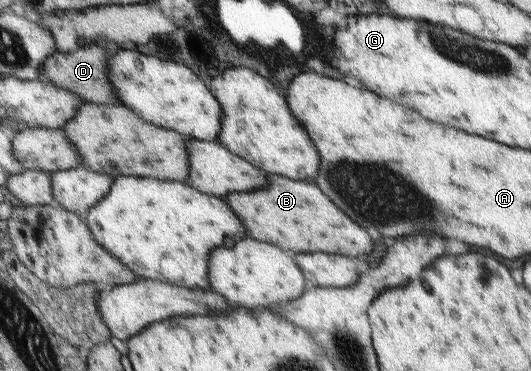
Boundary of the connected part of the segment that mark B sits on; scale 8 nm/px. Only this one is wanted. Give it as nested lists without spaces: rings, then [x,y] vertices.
[[[267,174],[264,187],[249,192],[229,192],[223,201],[242,221],[245,236],[270,242],[294,256],[298,253],[327,253],[355,259],[372,250],[373,244],[365,229],[353,224],[342,209],[335,208],[331,200],[309,182]]]

